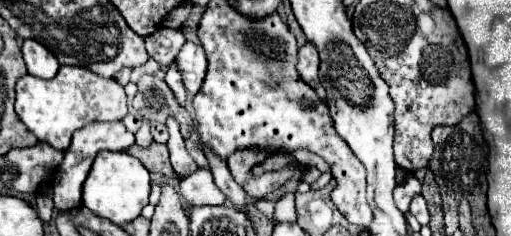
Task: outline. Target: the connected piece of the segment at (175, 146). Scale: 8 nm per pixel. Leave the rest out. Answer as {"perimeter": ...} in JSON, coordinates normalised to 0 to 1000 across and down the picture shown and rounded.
{"perimeter":[[[339,492],[327,500],[327,542],[331,542],[331,576],[335,576],[327,602],[333,686],[354,746],[370,746],[386,720],[387,703],[370,661],[370,644],[362,636],[362,593],[358,593],[358,576],[350,559],[350,525],[342,517]]]}

